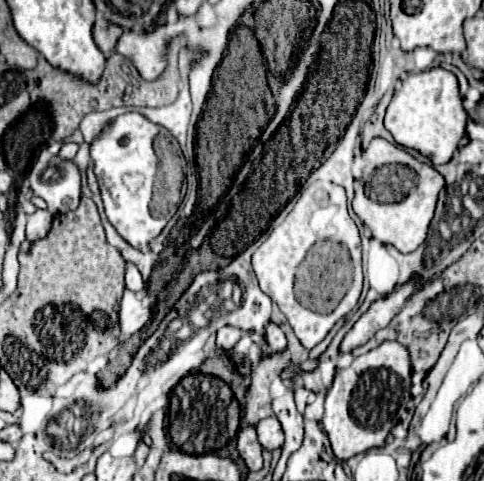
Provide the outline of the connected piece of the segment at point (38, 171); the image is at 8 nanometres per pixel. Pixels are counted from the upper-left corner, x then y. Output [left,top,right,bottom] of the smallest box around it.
[30,157,80,215]

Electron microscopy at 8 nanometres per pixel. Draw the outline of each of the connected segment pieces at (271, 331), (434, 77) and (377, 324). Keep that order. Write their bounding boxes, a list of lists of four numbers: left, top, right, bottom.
[[266,323,286,351],[384,67,468,165],[340,281,416,352]]

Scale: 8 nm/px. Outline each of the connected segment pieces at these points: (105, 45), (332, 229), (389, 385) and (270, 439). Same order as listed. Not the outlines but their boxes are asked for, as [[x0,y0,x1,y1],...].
[[92,17,122,57],[252,181,362,349],[322,341,410,461],[256,417,284,451]]

